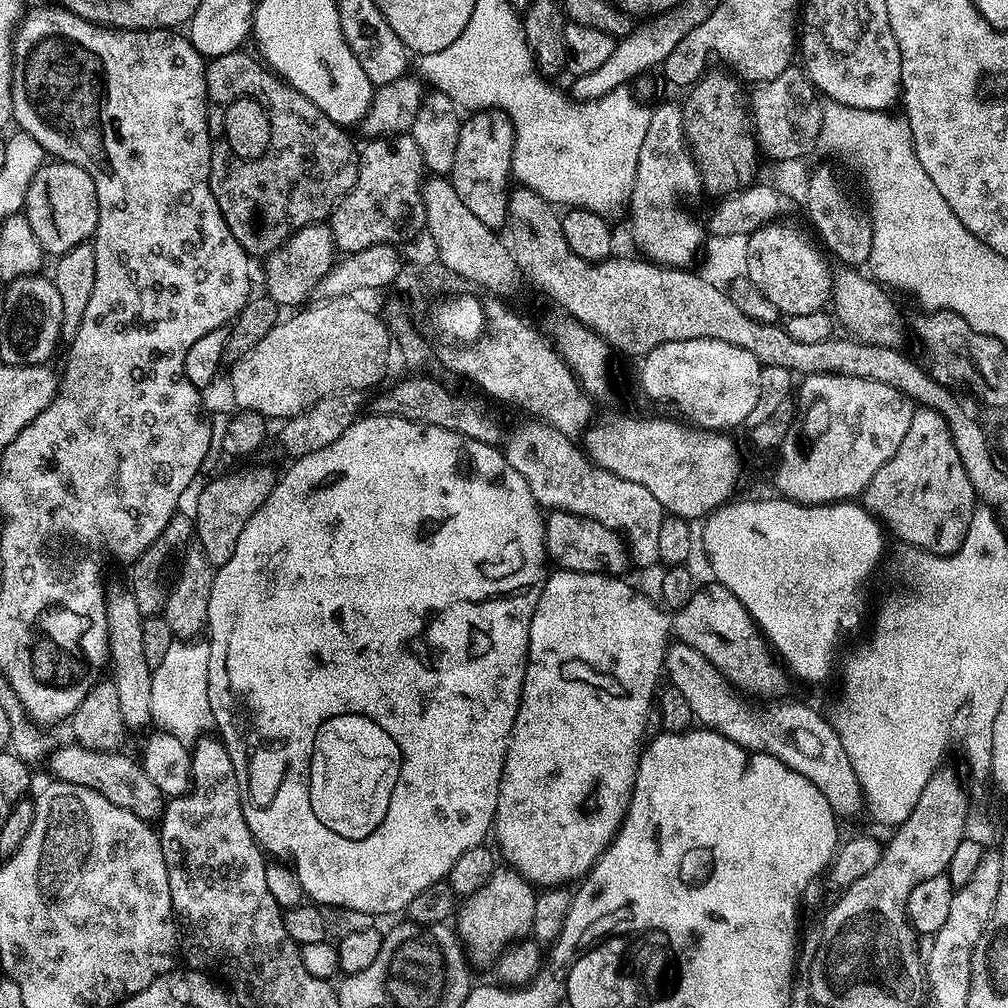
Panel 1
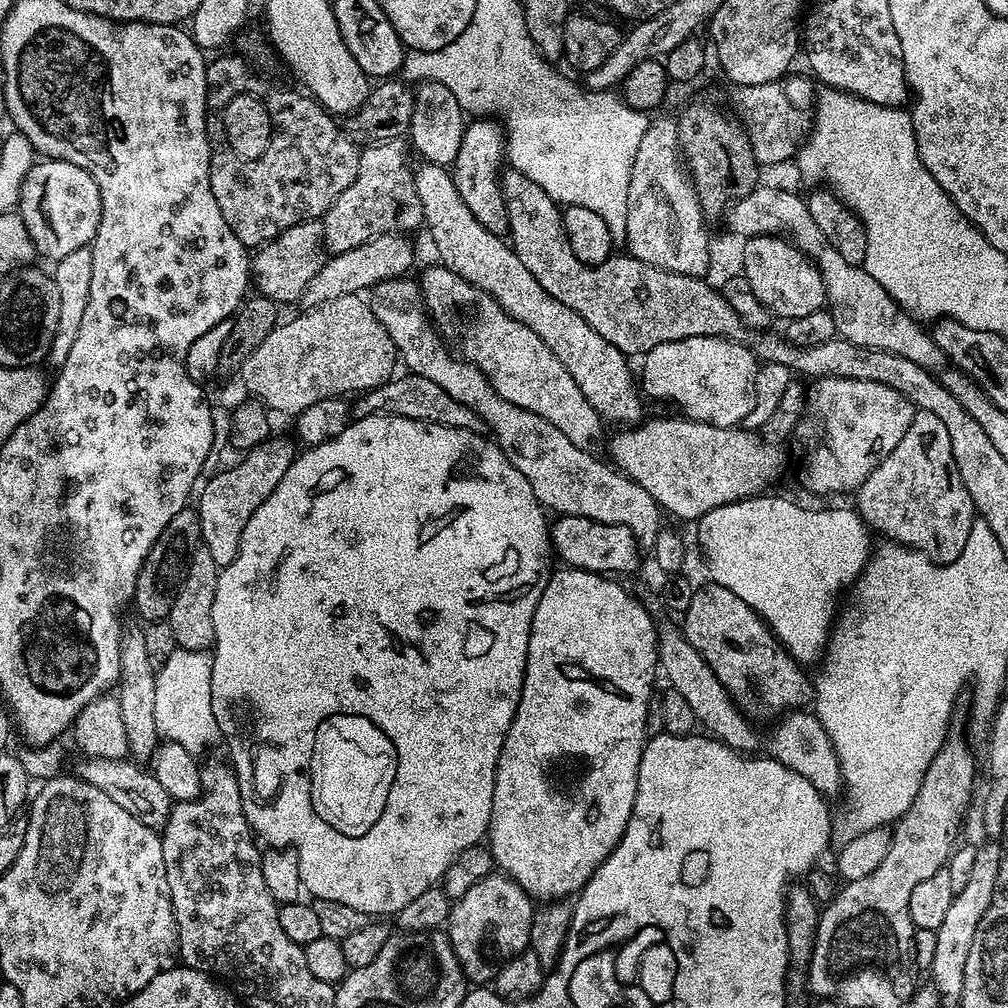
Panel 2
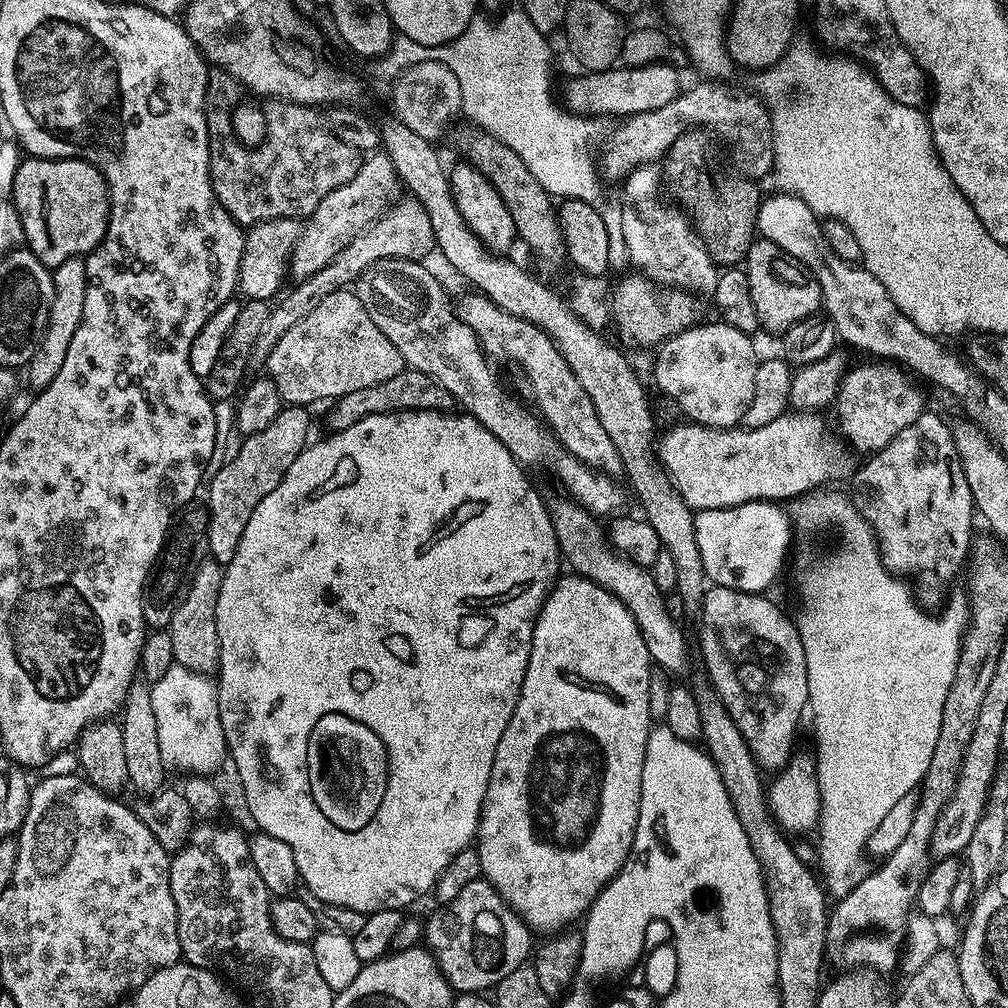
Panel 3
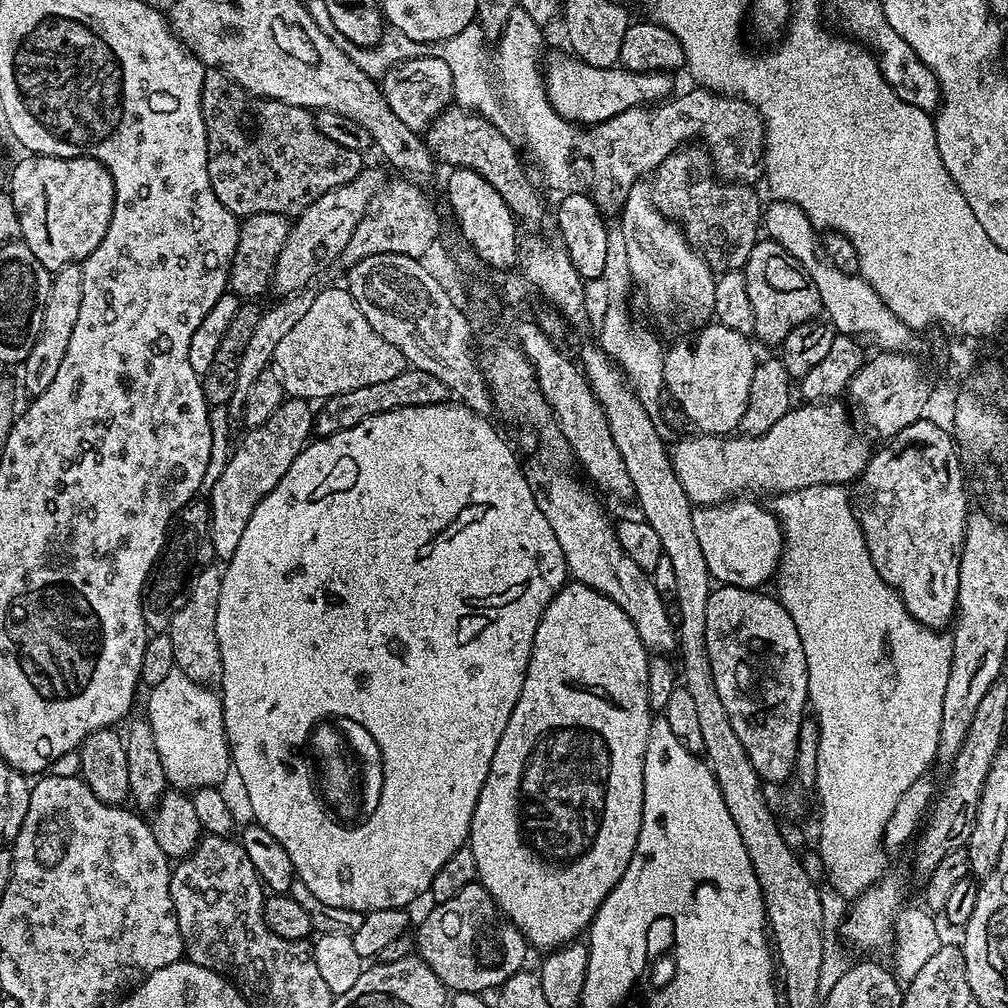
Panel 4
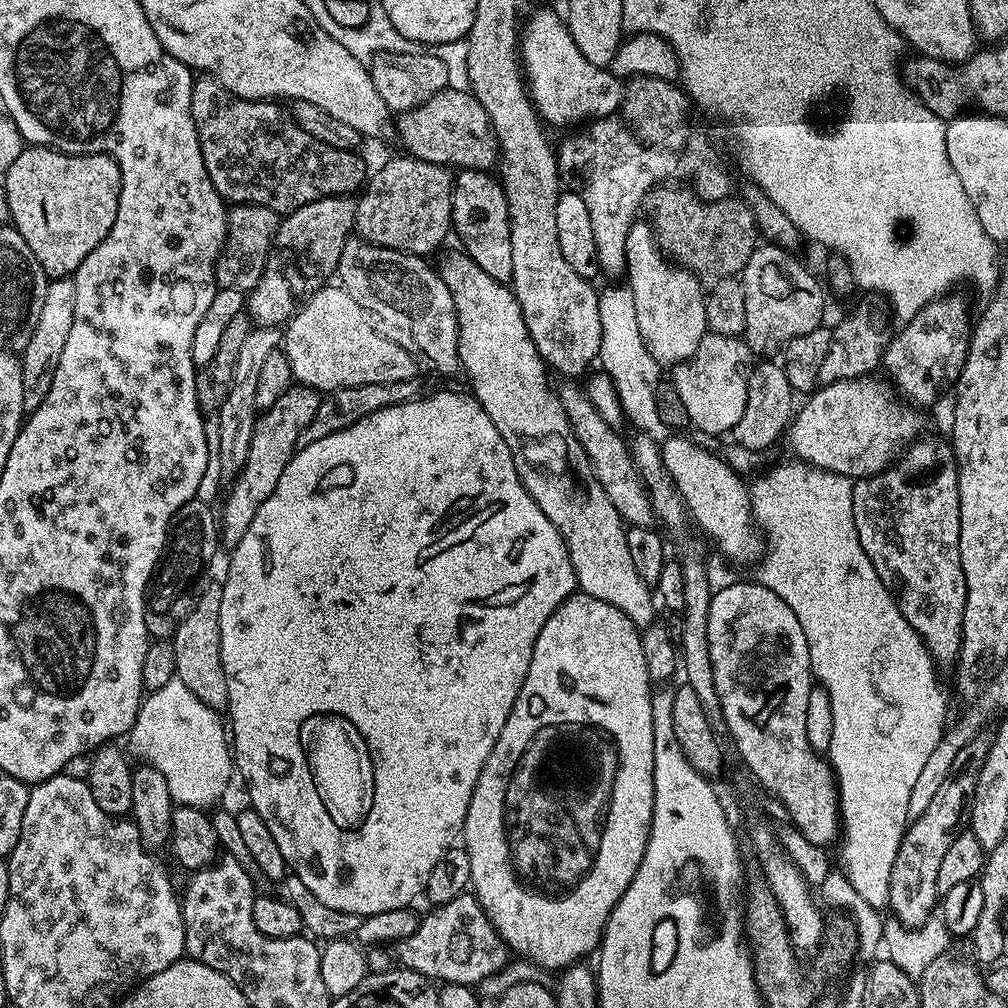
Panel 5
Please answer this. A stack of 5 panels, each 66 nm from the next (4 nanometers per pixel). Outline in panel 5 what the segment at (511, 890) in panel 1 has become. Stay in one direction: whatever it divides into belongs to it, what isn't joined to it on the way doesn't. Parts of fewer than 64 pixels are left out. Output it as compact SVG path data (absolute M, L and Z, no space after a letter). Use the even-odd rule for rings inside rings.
M465 894L458 898L450 898L450 902L437 904L425 916L419 917L416 932L410 938L395 941L394 951L397 961L403 967L414 970L418 974L427 976L433 982L444 984L466 984L469 986L483 985L484 981L508 967L510 963L510 949L502 937L496 933L496 927L482 910L475 895Z

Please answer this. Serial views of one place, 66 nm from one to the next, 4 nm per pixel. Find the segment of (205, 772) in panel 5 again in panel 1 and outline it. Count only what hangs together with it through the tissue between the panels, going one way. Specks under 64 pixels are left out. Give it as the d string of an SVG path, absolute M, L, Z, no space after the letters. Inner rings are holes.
M180 638L166 650L166 658L152 669L150 710L157 729L181 738L197 737L213 727L208 693L208 645L195 639Z

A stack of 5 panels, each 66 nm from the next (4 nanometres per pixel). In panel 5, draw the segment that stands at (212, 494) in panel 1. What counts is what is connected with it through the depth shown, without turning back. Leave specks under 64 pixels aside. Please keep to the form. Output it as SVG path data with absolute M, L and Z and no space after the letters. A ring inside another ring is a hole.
M293 383L291 388L274 402L274 406L263 409L257 415L254 426L254 438L250 438L250 454L242 466L242 470L231 481L228 497L224 505L218 508L218 536L225 549L236 548L238 542L250 530L250 522L254 522L254 514L258 514L258 506L274 494L274 486L278 486L278 478L282 478L282 470L290 462L293 452L297 451L301 443L302 430L310 426L314 414L318 410L321 393L315 388L306 388L303 384Z

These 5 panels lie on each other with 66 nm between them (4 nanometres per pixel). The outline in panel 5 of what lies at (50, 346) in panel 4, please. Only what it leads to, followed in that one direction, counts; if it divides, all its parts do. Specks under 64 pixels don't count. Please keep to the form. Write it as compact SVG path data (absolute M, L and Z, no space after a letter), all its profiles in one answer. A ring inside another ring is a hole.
M52 278L48 281L46 298L42 302L42 311L38 313L38 323L34 325L34 334L30 342L26 342L24 351L19 353L25 413L30 414L38 406L42 406L42 398L50 394L50 386L54 383L54 370L58 370L62 350L66 350L66 338L70 338L70 326L74 326L75 293L75 279Z

